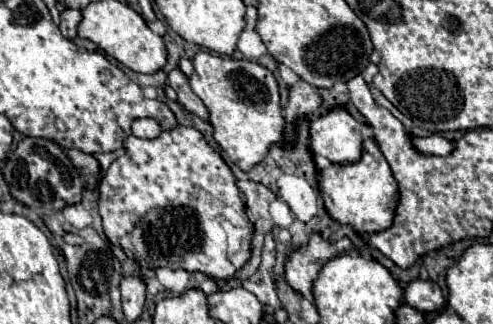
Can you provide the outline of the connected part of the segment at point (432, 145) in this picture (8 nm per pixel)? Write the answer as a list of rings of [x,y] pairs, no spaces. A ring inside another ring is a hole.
[[[429,135],[429,137],[413,137],[413,145],[419,149],[419,151],[425,151],[425,153],[431,153],[431,155],[449,155],[455,151],[455,145],[441,137],[441,135]]]

